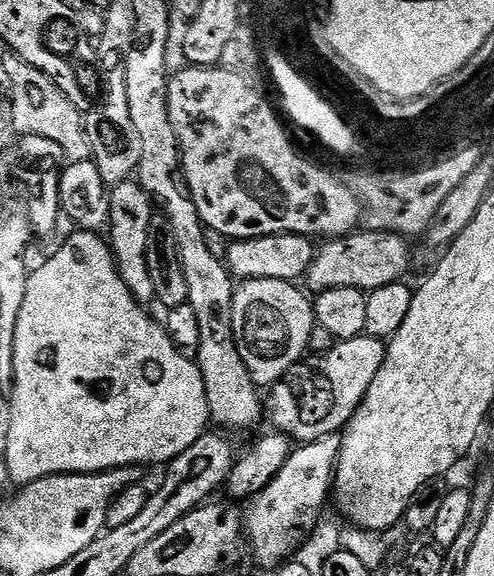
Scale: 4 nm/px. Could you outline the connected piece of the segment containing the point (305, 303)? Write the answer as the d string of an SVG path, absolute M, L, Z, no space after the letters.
M251 278L242 281L234 289L233 331L239 356L243 356L243 364L247 364L247 372L251 372L251 380L259 388L272 388L296 362L306 357L309 350L309 337L315 325L313 302L305 299L304 289L296 290L295 287L297 286L292 281L283 279Z

